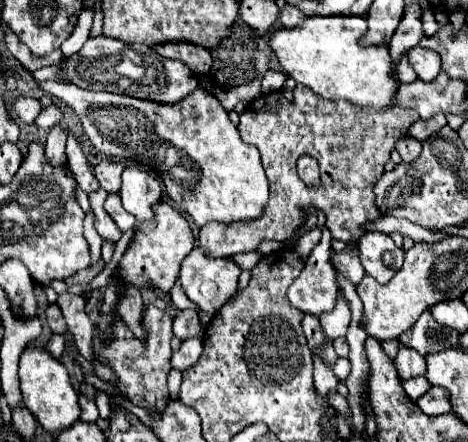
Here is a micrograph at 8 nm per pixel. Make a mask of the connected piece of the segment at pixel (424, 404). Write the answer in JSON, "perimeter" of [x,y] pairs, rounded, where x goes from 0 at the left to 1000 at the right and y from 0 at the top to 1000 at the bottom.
{"perimeter":[[[923,871],[893,907],[897,925],[910,939],[944,939],[944,934],[962,934],[966,930],[966,907],[962,907],[962,889],[949,876]]]}

